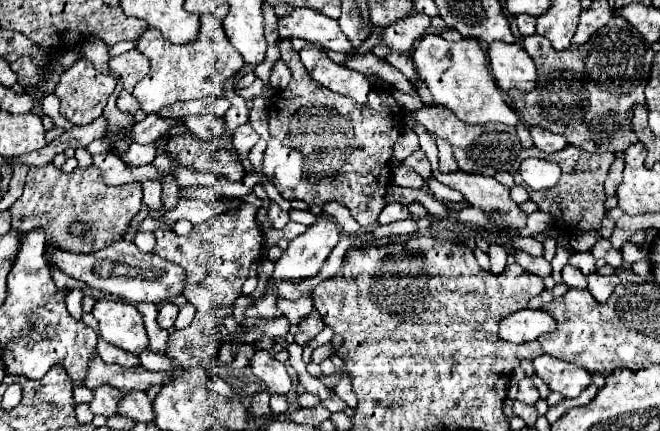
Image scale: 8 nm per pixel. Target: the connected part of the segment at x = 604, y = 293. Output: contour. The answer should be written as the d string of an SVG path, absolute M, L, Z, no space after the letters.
M589 274L587 276L587 288L589 292L593 294L595 300L599 302L605 302L613 288L619 284L619 276L617 274L611 274L611 276L603 276L603 274Z

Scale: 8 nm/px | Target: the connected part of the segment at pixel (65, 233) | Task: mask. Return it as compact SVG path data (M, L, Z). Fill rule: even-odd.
M45 164L29 168L23 196L9 210L13 214L15 230L29 232L41 228L47 236L47 242L55 244L59 250L75 254L91 254L123 240L131 220L141 210L143 204L141 198L143 198L141 184L109 186L105 184L101 170L95 166L75 168L71 174L67 174L55 168L53 164ZM75 222L87 224L83 236L69 234L69 226Z

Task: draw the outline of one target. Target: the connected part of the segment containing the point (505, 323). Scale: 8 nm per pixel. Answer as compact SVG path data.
M519 310L499 322L499 338L505 342L533 342L541 334L555 330L555 320L543 310Z

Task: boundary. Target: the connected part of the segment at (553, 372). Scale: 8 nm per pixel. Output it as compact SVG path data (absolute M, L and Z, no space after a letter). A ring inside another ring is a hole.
M543 354L533 360L537 376L545 380L545 384L553 392L561 392L565 398L575 398L581 394L581 390L591 382L591 374L573 364L559 358L553 358L549 354Z

